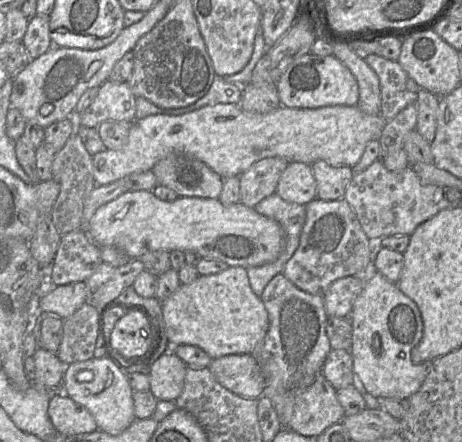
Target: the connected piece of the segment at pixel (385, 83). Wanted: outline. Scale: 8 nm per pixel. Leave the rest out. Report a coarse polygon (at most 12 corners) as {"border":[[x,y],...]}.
{"border":[[365,62],[380,82],[380,116],[391,121],[416,103],[420,87],[399,62]]}

